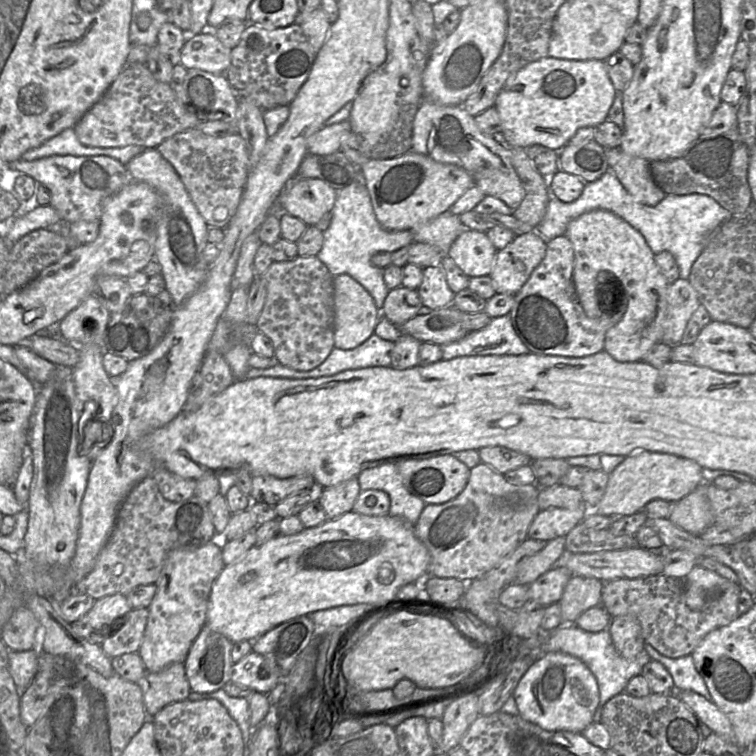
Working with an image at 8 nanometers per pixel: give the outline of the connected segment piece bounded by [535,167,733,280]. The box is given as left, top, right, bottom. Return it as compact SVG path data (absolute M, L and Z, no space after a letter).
M609 167L599 179L585 183L582 194L573 202L562 202L550 191L546 213L535 230L545 240L551 240L564 235L570 221L595 209L611 211L628 222L643 235L655 255L670 252L679 266L680 278L686 280L689 280L694 262L707 246L710 234L733 217L712 197L698 193L667 194L656 206L644 205L627 192Z

